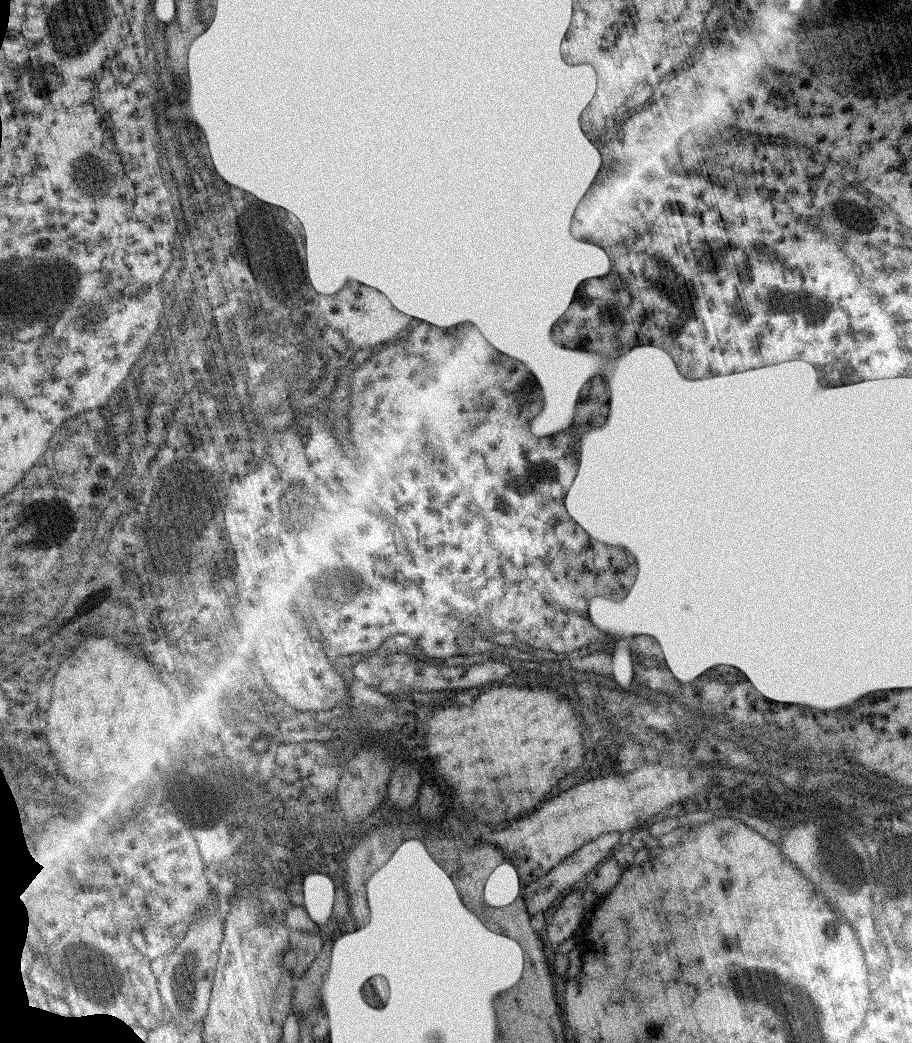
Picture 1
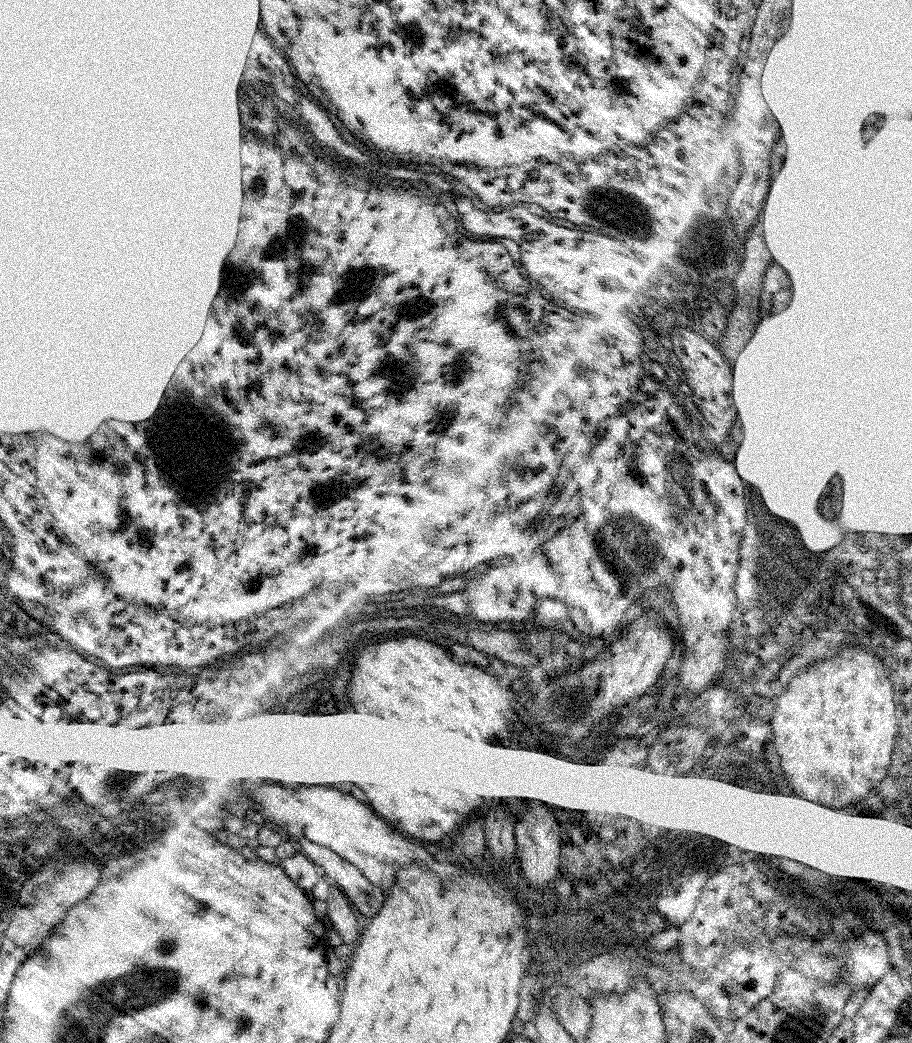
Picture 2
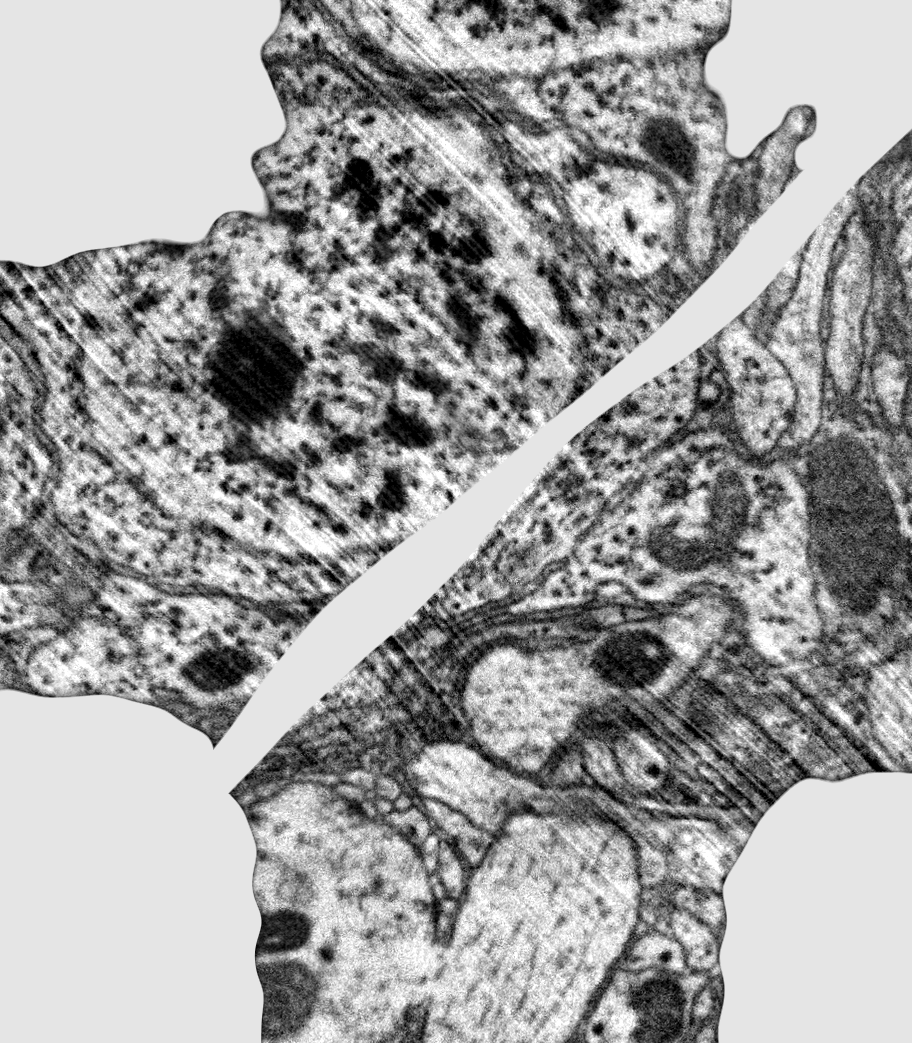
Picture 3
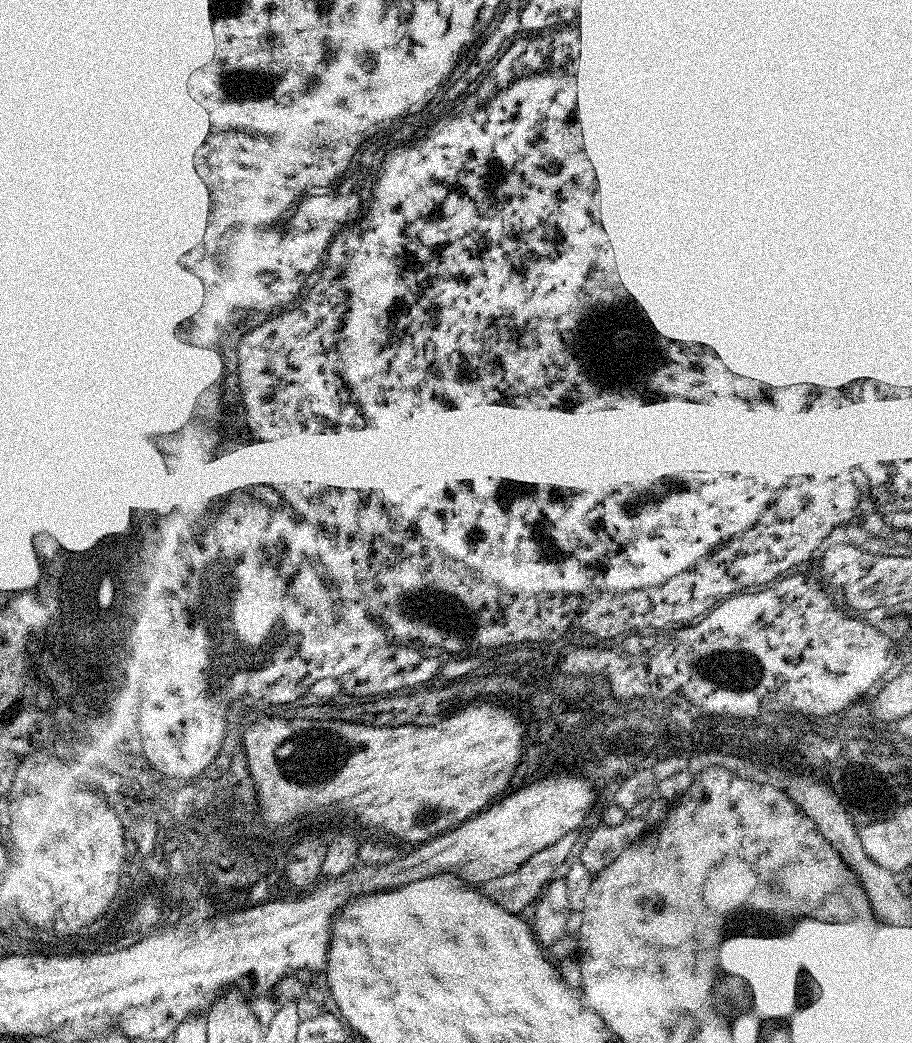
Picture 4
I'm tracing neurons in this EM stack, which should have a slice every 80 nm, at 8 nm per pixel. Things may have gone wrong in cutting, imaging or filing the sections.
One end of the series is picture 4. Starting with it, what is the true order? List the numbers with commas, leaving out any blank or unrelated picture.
4, 3, 2, 1

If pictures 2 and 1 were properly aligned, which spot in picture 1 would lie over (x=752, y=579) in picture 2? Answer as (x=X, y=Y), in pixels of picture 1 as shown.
(x=208, y=588)

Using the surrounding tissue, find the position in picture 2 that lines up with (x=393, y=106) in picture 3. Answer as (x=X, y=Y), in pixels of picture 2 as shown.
(x=347, y=169)

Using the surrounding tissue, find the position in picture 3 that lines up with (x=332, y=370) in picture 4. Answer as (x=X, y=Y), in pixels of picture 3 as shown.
(x=595, y=366)

